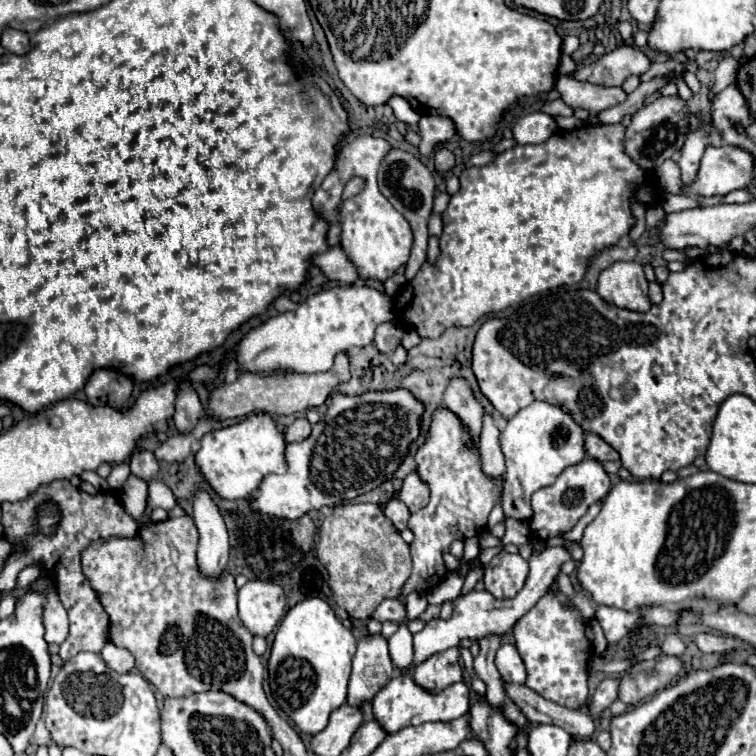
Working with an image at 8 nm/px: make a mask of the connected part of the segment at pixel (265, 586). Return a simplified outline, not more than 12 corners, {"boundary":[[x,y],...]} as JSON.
{"boundary":[[250,580],[238,590],[242,624],[268,636],[286,614],[284,588]]}

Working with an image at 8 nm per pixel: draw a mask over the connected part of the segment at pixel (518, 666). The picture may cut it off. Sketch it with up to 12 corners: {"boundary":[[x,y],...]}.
{"boundary":[[514,644],[496,652],[496,668],[506,682],[524,684],[526,668]]}

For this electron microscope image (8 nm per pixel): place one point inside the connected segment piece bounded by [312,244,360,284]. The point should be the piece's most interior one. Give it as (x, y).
(335, 264)

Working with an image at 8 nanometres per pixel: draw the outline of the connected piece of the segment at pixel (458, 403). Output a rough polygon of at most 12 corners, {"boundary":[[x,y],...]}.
{"boundary":[[452,378],[444,406],[458,414],[478,442],[482,404],[468,380]]}

